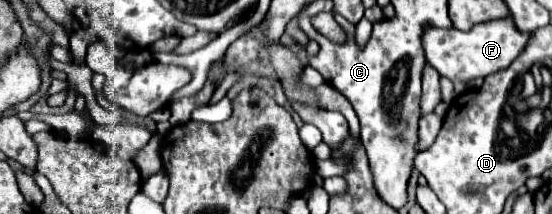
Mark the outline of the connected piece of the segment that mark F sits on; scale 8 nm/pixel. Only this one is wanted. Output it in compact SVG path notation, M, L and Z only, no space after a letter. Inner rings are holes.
M512 16L502 20L490 20L486 24L476 24L468 32L456 28L434 28L430 26L422 34L422 46L426 52L426 60L440 72L454 82L456 92L464 90L464 82L472 78L486 78L490 74L506 70L512 60L526 48L530 40L530 32L522 32L516 28Z

